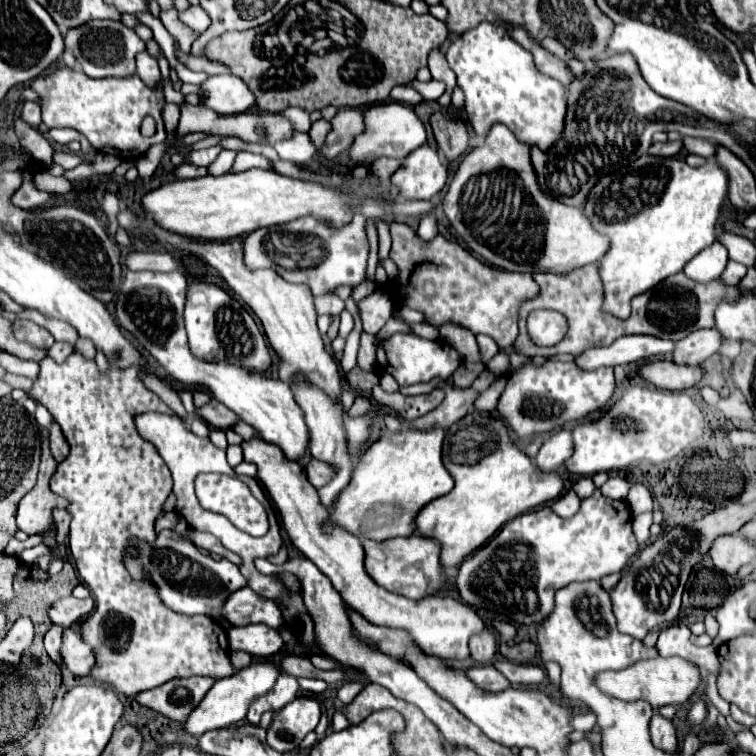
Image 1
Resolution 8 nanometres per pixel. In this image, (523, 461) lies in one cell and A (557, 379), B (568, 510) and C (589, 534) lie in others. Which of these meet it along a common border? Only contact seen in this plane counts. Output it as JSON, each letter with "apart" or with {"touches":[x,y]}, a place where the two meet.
{"A":{"touches":[504,423]},"B":{"touches":[558,497]},"C":{"touches":[500,528]}}

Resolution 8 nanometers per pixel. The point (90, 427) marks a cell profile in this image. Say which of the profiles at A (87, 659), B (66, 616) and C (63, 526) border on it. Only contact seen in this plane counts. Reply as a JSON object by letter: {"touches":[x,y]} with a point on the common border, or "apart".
{"A":{"touches":[91,651]},"B":{"touches":[91,610]},"C":{"touches":[69,525]}}

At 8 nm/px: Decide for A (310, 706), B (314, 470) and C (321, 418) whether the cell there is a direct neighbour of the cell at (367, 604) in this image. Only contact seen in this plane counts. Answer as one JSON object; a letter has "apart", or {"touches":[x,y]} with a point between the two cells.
{"A":"apart","B":{"touches":[309,480]},"C":{"touches":[320,501]}}

